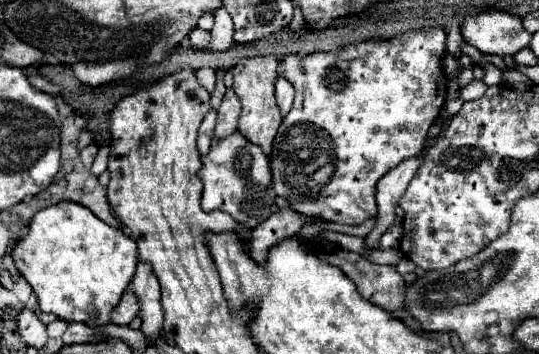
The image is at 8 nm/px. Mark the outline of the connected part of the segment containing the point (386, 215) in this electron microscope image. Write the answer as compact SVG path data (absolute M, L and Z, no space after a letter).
M422 154L412 156L408 160L402 160L402 164L398 164L396 168L392 168L390 172L386 172L382 176L382 180L378 180L376 186L376 202L378 202L378 222L374 226L374 230L366 236L366 244L368 248L376 248L380 236L388 230L388 226L392 224L394 216L394 208L398 206L400 196L406 192L410 180L414 178L414 174L418 172L422 164Z

